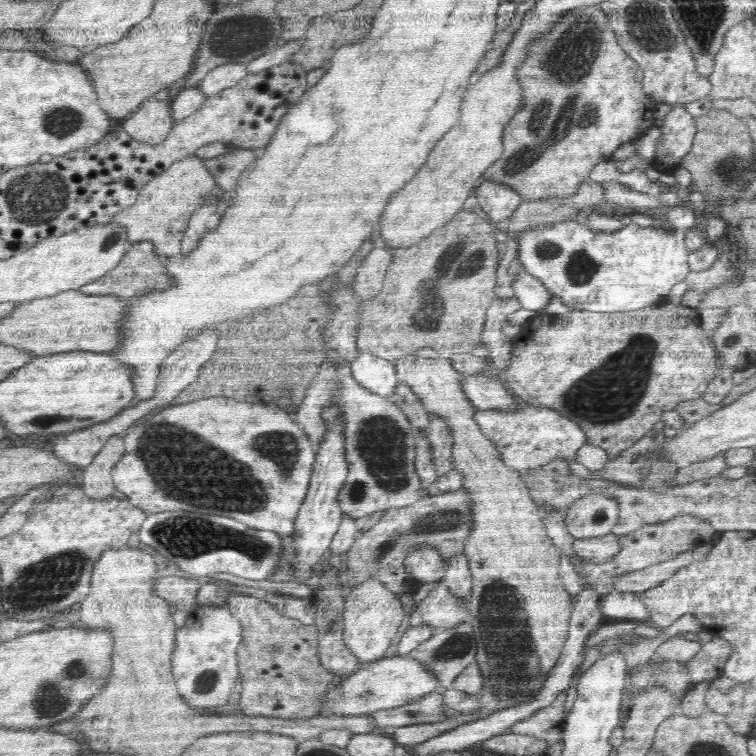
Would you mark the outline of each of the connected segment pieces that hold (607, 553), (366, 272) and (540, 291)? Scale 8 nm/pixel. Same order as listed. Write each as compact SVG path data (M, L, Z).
M610 533L599 537L575 539L573 550L588 563L602 564L616 556L622 550L622 544L618 541L618 535Z
M374 248L366 255L366 260L358 268L360 274L356 276L356 284L354 284L356 294L364 298L364 301L380 294L390 262L392 262L390 248Z
M526 271L514 275L511 283L513 294L520 301L521 308L542 312L554 297L544 284L540 283L540 279L536 279Z

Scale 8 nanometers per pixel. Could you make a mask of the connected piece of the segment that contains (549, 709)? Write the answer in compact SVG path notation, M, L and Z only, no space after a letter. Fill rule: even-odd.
M562 691L547 707L538 709L532 716L515 722L511 726L511 732L540 738L550 745L562 742L564 728L561 724L565 722L565 700L566 691Z

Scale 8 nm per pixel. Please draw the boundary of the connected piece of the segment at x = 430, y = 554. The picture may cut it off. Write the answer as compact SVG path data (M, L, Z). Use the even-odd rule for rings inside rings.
M422 544L407 555L405 566L414 579L426 584L444 578L447 562L438 549Z

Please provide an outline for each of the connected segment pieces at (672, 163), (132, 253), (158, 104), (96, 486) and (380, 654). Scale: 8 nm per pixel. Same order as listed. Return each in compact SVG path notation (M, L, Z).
M675 104L674 112L666 116L660 128L660 141L656 158L651 165L651 174L655 177L661 172L671 173L684 156L691 152L695 144L697 124L692 115L685 111L684 104Z
M148 241L134 243L125 253L123 259L112 269L107 272L108 276L100 280L93 280L80 288L84 294L96 296L96 294L114 294L120 298L132 298L146 294L148 290L162 290L166 286L172 286L174 280L168 276L166 268L160 264L160 258L154 254L153 244Z
M147 98L120 126L140 143L158 145L164 143L166 136L176 121L172 118L171 103Z
M122 435L108 438L102 450L94 456L88 468L83 472L80 486L86 496L93 500L112 498L112 493L117 489L112 481L111 472L125 452L126 447Z
M370 579L346 589L343 613L344 642L363 666L386 656L388 646L396 637L405 612L402 603L380 581Z

